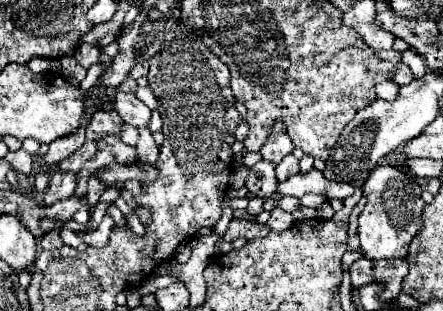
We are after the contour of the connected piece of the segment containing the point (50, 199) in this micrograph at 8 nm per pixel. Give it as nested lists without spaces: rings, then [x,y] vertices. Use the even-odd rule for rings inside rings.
[[[58,171],[51,174],[49,185],[45,190],[45,204],[55,204],[61,198],[69,198],[75,194],[78,179],[76,174],[63,174]]]

